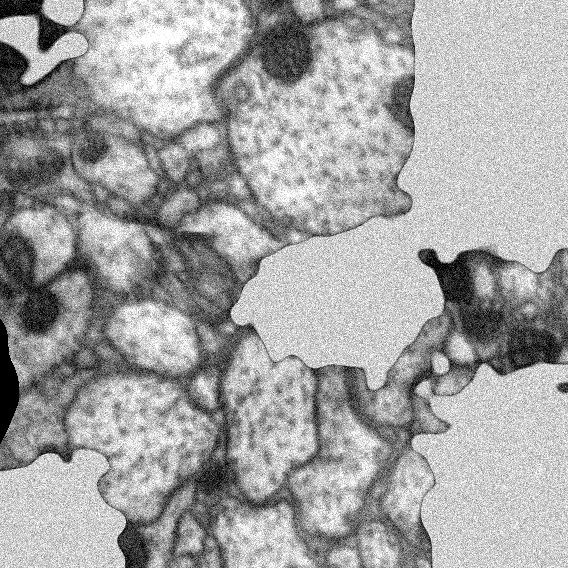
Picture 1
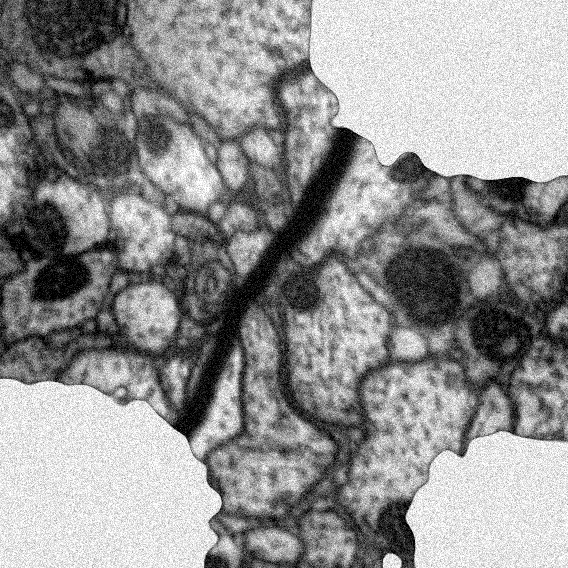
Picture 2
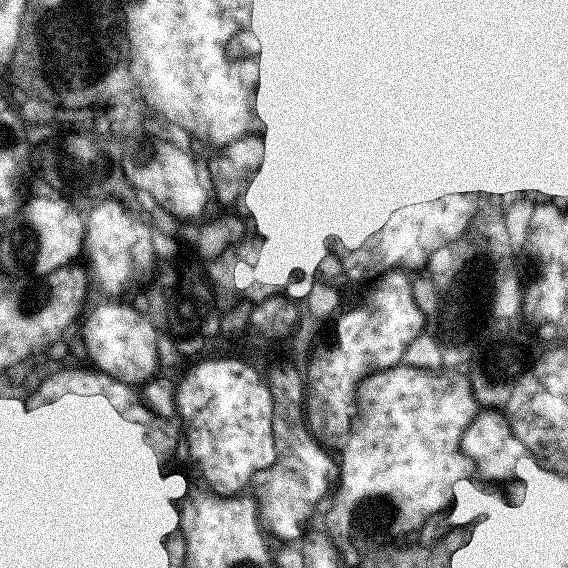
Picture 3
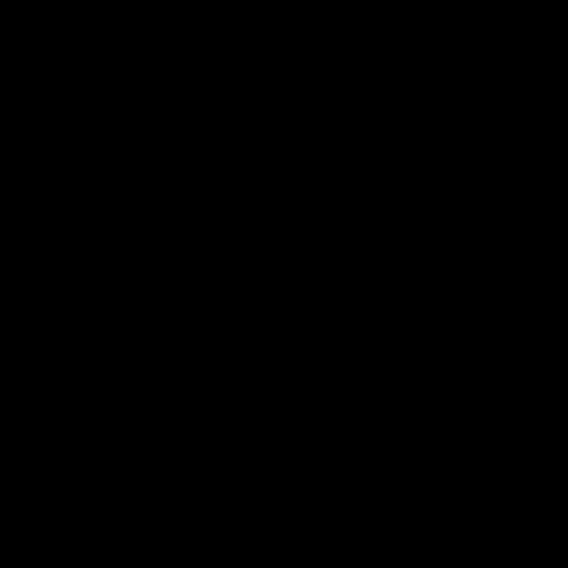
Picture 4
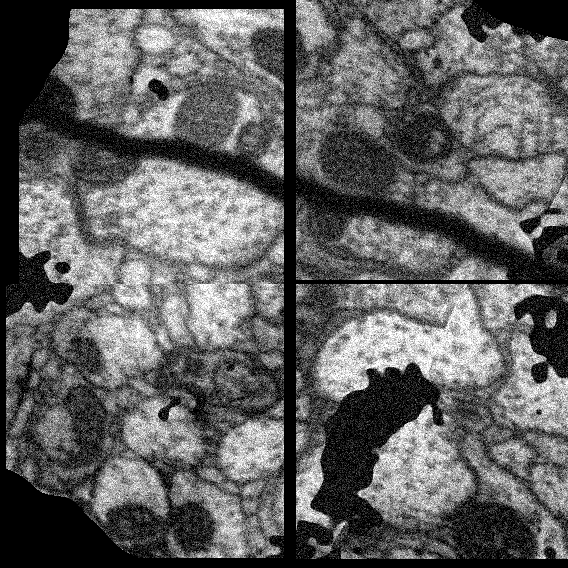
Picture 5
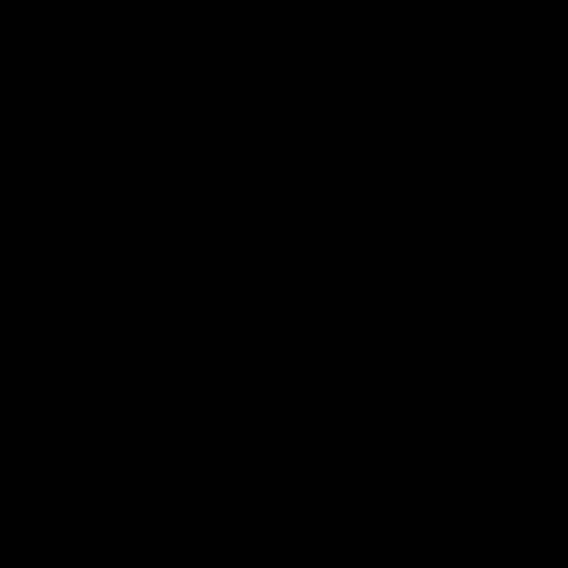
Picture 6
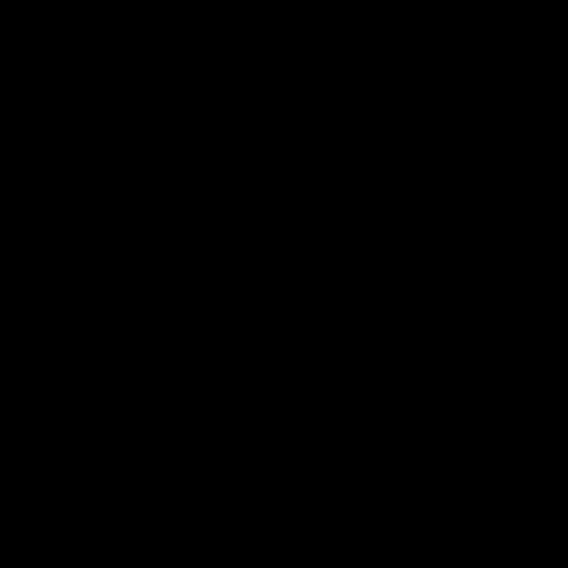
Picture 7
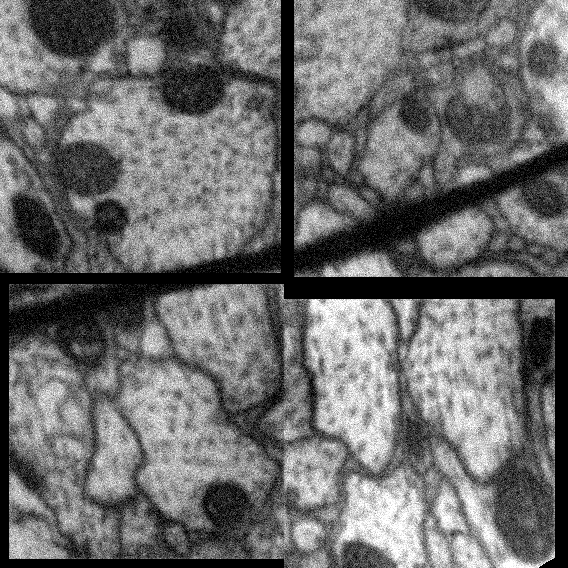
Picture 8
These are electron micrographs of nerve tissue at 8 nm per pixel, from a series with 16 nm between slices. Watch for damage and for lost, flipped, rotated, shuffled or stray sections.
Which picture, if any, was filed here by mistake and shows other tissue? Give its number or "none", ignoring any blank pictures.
none

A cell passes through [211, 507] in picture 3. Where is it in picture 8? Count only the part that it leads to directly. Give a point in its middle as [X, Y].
[377, 550]

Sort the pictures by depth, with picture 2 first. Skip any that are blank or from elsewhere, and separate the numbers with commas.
2, 5, 8, 1, 3

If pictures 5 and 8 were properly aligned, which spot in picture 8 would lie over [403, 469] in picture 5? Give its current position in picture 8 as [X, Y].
[471, 375]

